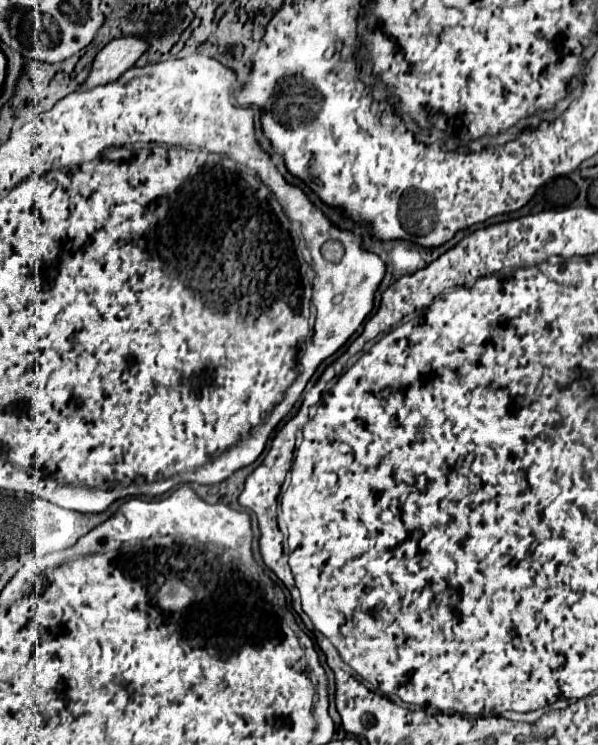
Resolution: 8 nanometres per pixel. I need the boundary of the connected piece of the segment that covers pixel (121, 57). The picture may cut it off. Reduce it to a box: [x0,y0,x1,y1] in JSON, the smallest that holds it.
[78,37,148,91]

